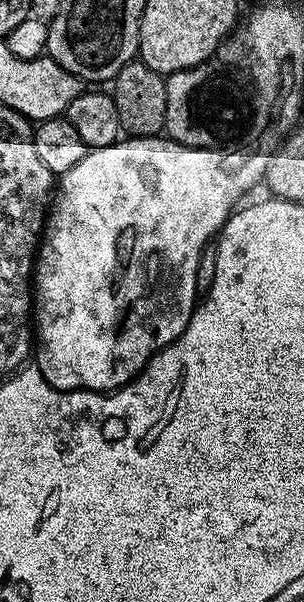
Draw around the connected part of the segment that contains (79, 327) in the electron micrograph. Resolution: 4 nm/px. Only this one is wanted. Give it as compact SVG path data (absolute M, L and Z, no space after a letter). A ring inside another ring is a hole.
M138 136L121 138L106 148L86 151L79 166L71 166L71 170L60 173L55 203L47 212L43 239L39 244L39 259L35 264L35 367L43 374L43 378L47 378L47 382L51 382L51 386L58 388L61 393L114 392L115 389L138 379L145 363L162 352L168 344L175 342L175 338L179 338L179 334L183 334L183 330L188 326L189 317L199 300L195 286L197 259L220 233L222 226L228 222L238 205L246 199L244 196L257 183L262 183L266 175L266 165L265 156L252 156L249 152L229 152L224 156L216 146L189 148L168 138Z

